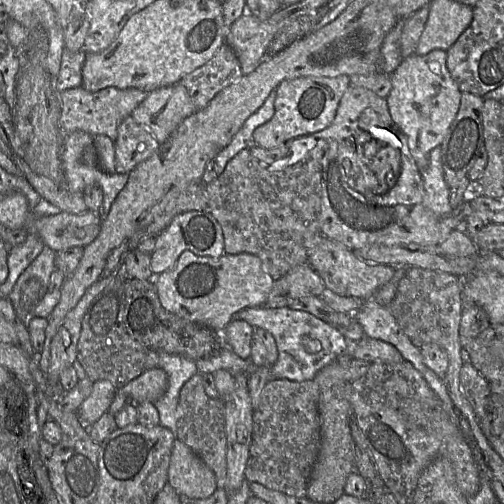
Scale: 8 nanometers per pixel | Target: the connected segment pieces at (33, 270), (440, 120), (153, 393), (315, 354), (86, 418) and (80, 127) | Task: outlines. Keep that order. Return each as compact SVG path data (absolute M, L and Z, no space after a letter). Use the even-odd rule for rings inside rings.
M44 246L38 257L28 266L28 268L19 276L13 290L8 294L18 318L27 326L33 312L28 312L22 307L21 291L24 283L37 278L41 282L41 298L48 292L51 274L55 271L55 258L57 252L48 246Z
M435 49L425 55L412 54L402 59L390 74L392 88L386 98L390 116L406 136L420 174L429 164L430 152L442 143L455 119L462 92L446 66L447 53Z
M153 368L144 371L141 375L131 380L119 391L128 394L133 399L133 404L142 402L155 403L164 395L168 388L168 375L161 368Z
M290 306L249 307L239 311L234 319L248 322L255 328L269 331L275 338L278 359L271 367L272 378L286 378L294 381L313 380L328 364L349 350L351 342L333 325L315 315Z
M97 380L93 383L91 394L84 400L77 412L85 427L92 426L108 411L117 390L108 380Z
M79 86L66 89L60 93L60 125L62 131L64 133L83 131L93 137L104 134L115 141L118 137L120 124L126 117L132 115L133 111L149 93L149 91L136 88L119 89L106 87L98 91L88 91Z

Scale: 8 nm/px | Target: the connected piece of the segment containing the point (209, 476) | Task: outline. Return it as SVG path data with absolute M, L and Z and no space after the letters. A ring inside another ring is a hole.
M177 437L170 457L168 484L179 495L192 499L206 499L218 489L213 470Z

